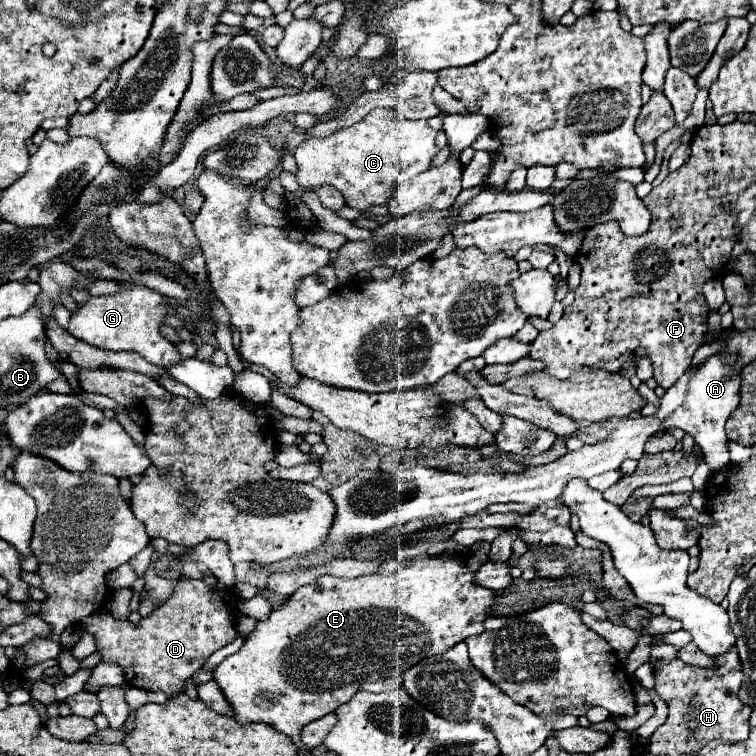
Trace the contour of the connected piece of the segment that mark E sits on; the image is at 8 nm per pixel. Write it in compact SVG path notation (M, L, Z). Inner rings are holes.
M459 557L459 559L421 559L421 561L413 561L407 567L391 573L391 575L381 575L381 573L373 573L373 575L363 575L363 577L355 577L355 579L341 579L341 577L333 577L333 575L323 575L319 579L315 579L309 585L299 587L279 609L273 609L269 619L259 621L257 627L247 635L243 647L235 653L229 655L221 665L215 667L213 671L213 681L219 685L221 693L225 695L227 703L233 709L233 719L239 725L251 725L251 723L267 723L271 727L275 727L277 731L285 733L287 737L293 739L293 743L297 745L298 751L302 753L311 753L301 741L301 729L303 725L321 719L329 713L333 713L339 705L347 703L359 689L361 683L365 681L379 681L379 679L387 679L387 677L397 677L403 671L407 671L411 667L411 653L413 655L421 655L421 657L431 657L431 655L439 655L443 651L447 651L449 647L453 647L459 641L465 641L471 635L479 635L483 631L483 619L487 619L487 611L493 603L493 591L485 589L485 587L477 587L473 585L473 573L477 571L477 561L473 561L471 557Z

